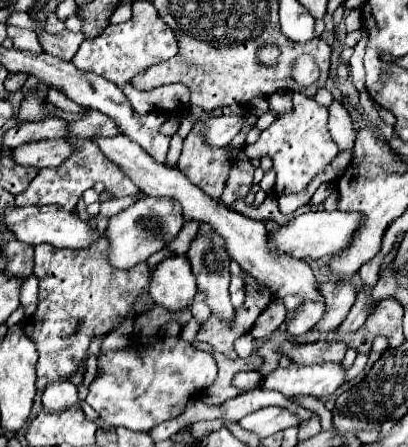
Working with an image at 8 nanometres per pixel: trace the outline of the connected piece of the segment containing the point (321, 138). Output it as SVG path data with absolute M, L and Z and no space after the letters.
M294 93L294 109L280 119L276 119L266 131L262 131L260 139L245 147L245 154L250 160L260 159L268 155L276 169L276 185L274 195L290 195L300 193L324 167L338 155L338 145L332 141L326 127L328 109L318 105L314 99L304 97L302 93Z

